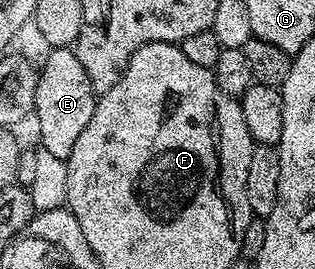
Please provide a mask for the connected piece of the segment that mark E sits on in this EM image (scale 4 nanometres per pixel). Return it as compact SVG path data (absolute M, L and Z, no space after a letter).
M73 48L50 49L47 54L46 62L37 70L33 116L38 117L41 148L52 151L56 159L65 161L72 155L72 147L80 131L84 131L84 127L88 127L88 119L92 119L96 94L88 74L84 72L84 63L80 63Z

